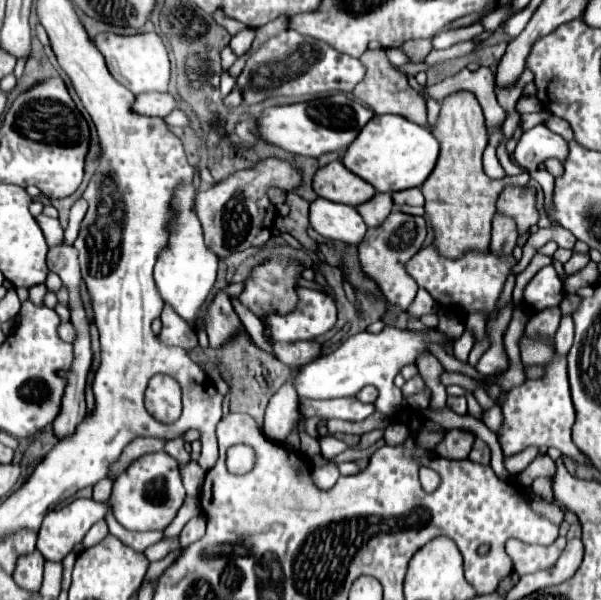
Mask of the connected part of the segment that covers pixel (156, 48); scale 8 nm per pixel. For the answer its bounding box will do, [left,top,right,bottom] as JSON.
[95,32,171,94]

